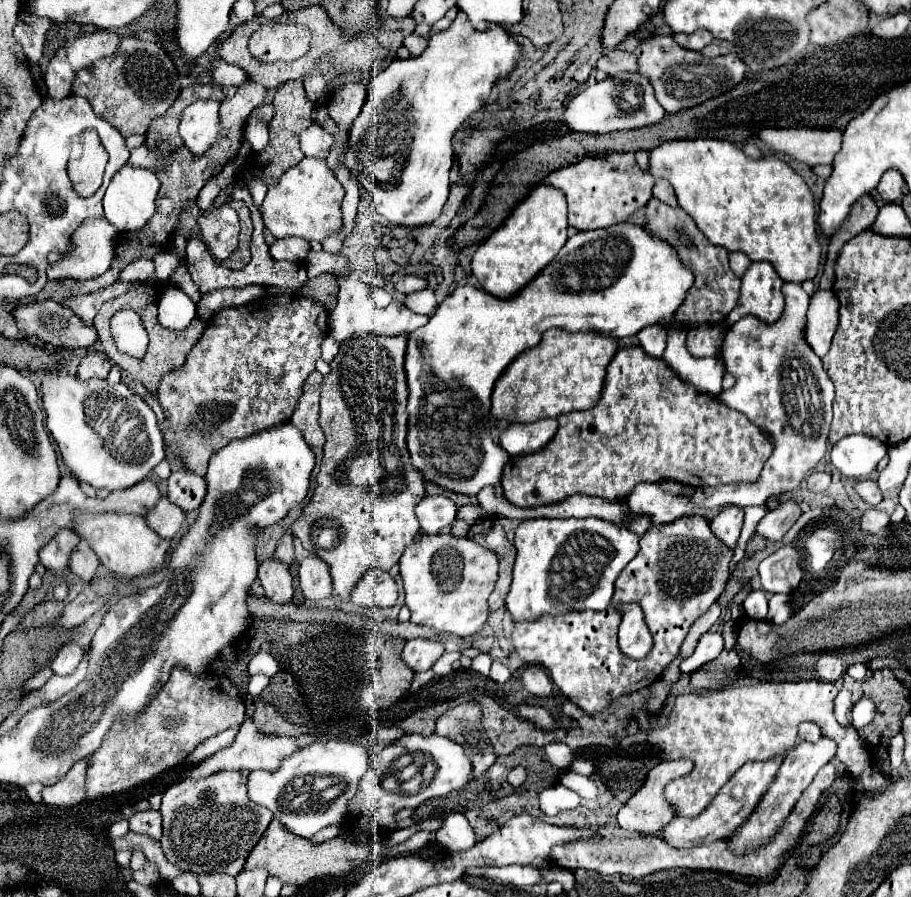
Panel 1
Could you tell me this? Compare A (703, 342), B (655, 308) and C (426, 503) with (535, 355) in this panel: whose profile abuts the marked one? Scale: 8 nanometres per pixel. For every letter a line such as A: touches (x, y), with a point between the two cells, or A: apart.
A: apart
B: touches (536, 345)
C: apart

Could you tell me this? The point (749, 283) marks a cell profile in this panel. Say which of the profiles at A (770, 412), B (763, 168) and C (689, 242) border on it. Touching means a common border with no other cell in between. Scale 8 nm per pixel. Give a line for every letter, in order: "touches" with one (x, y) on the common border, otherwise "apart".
A: touches (761, 318)
B: touches (771, 267)
C: touches (737, 300)

